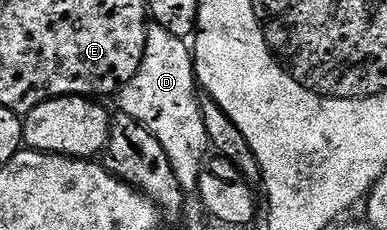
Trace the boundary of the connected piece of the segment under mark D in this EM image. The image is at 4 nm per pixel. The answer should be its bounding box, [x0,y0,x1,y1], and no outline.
[124,24,210,191]

